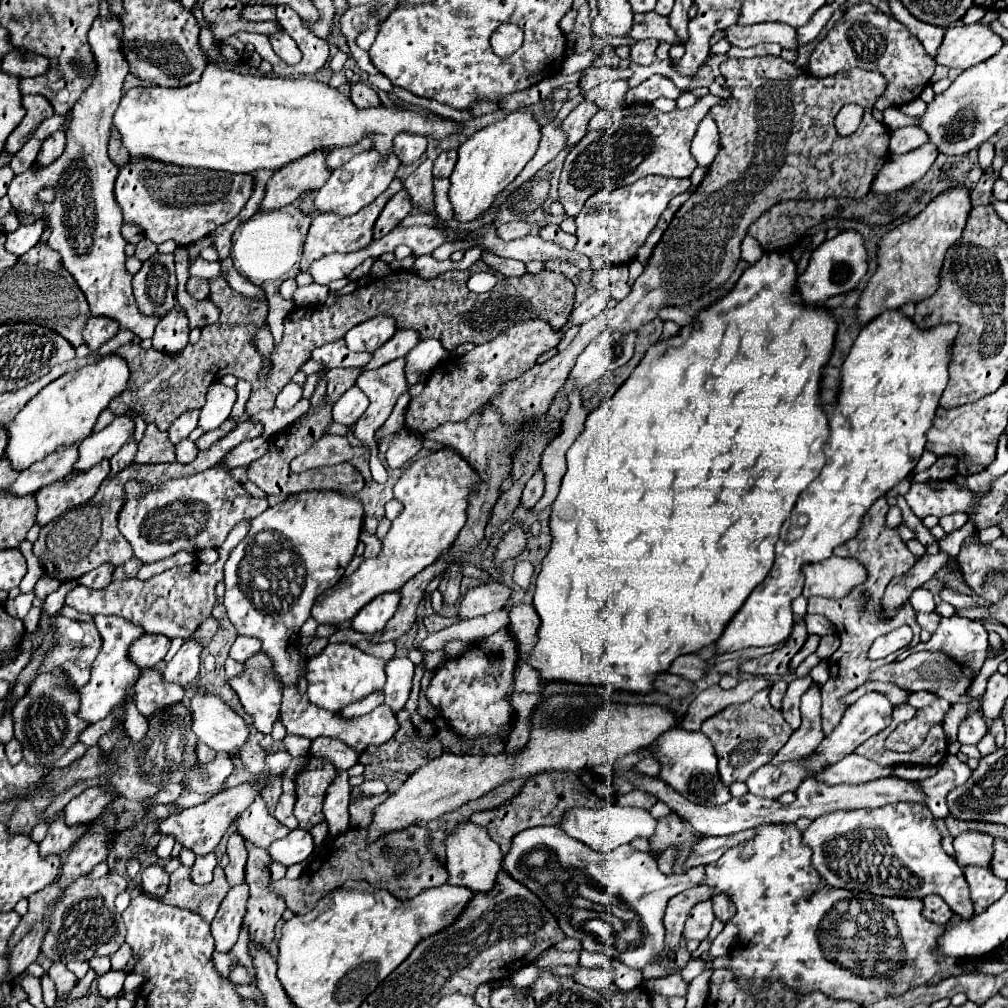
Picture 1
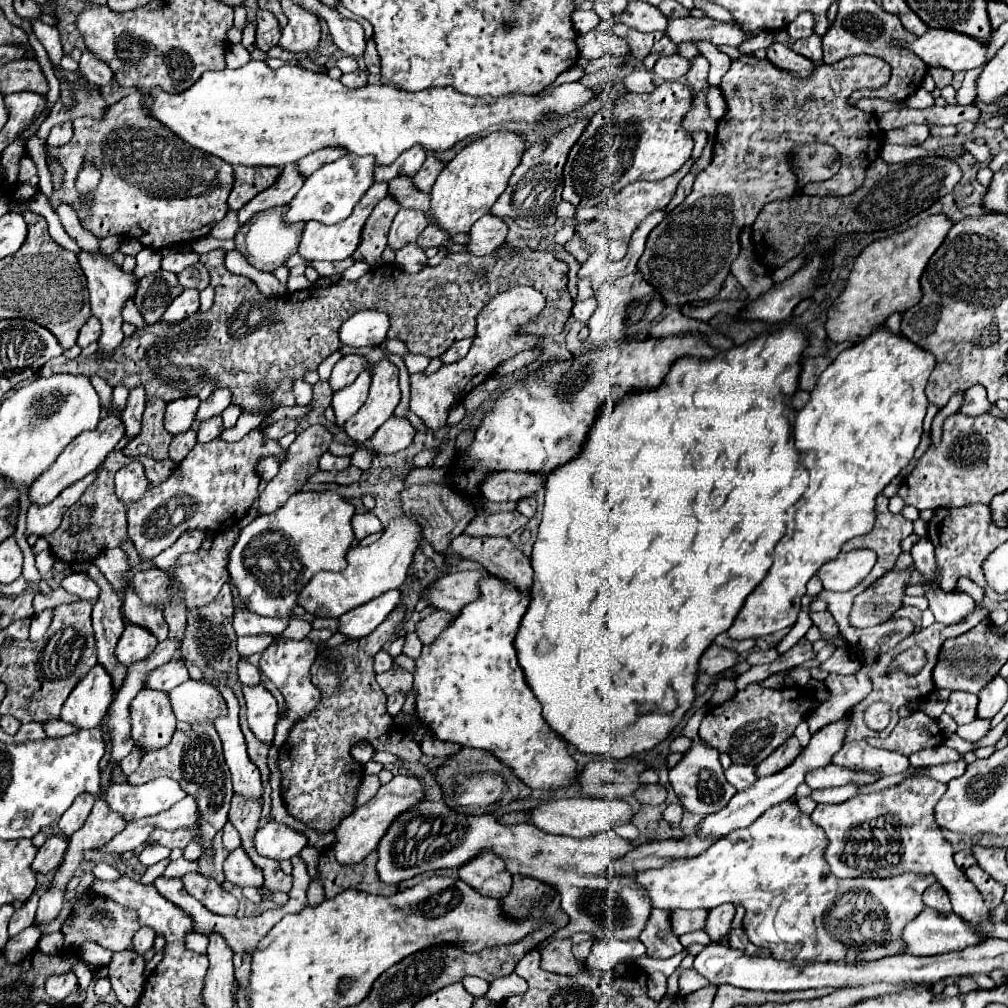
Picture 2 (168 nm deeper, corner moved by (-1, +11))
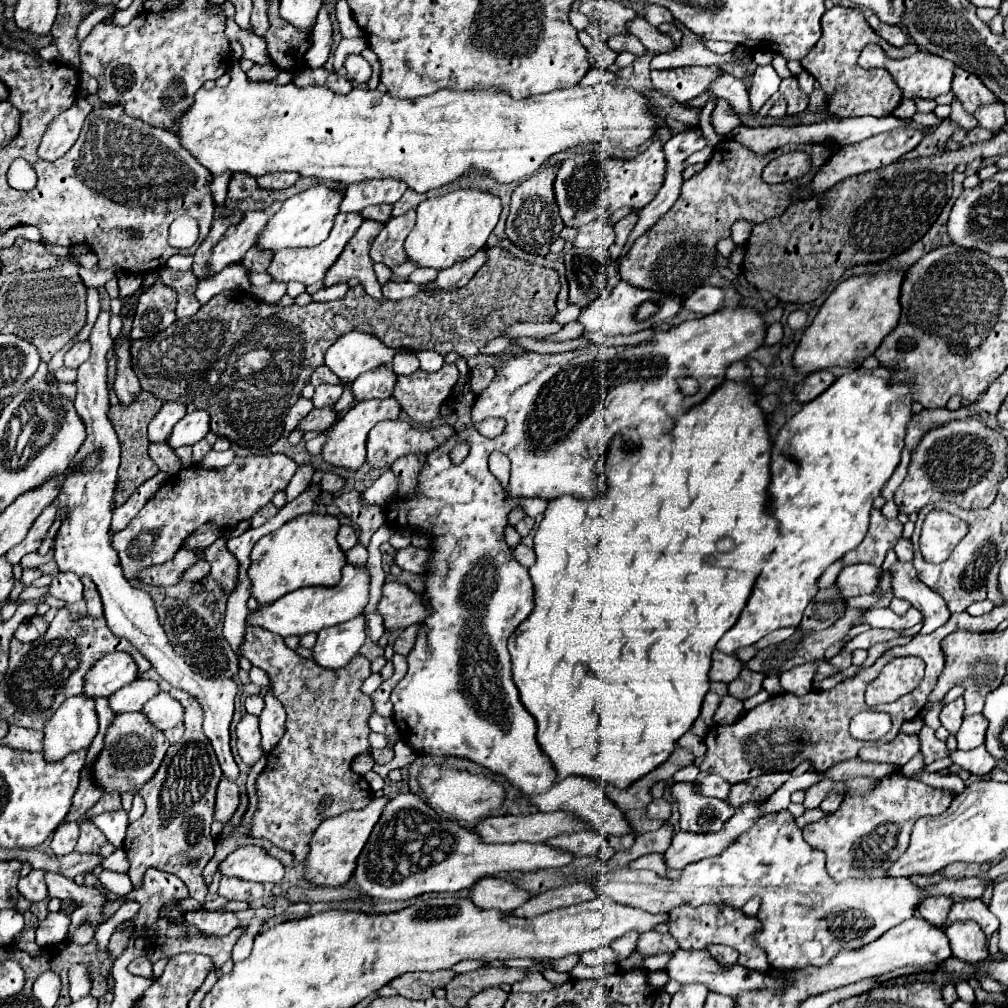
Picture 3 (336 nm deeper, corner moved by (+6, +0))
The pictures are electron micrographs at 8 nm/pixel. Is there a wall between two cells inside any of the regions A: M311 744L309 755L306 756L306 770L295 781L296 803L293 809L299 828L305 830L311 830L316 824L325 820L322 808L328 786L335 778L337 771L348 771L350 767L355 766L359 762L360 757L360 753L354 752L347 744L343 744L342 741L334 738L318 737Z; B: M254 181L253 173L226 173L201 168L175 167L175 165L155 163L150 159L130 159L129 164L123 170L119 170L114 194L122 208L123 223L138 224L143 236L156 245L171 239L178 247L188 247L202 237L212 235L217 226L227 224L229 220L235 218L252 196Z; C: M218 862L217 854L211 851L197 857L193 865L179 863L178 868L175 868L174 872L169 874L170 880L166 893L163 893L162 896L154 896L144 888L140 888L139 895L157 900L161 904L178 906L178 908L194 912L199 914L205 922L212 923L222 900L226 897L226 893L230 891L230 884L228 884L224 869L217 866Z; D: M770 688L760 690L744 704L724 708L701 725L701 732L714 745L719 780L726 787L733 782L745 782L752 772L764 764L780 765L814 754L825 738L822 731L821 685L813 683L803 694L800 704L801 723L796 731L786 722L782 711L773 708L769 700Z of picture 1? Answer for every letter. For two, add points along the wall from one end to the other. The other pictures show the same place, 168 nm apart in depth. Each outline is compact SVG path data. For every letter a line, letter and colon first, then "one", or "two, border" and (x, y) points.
A: two, border (309, 755), (327, 759), (337, 770)
B: one
C: two, border (193, 865), (192, 878), (198, 883), (209, 882), (212, 871), (217, 866)
D: two, border (793, 731), (781, 747), (769, 763)

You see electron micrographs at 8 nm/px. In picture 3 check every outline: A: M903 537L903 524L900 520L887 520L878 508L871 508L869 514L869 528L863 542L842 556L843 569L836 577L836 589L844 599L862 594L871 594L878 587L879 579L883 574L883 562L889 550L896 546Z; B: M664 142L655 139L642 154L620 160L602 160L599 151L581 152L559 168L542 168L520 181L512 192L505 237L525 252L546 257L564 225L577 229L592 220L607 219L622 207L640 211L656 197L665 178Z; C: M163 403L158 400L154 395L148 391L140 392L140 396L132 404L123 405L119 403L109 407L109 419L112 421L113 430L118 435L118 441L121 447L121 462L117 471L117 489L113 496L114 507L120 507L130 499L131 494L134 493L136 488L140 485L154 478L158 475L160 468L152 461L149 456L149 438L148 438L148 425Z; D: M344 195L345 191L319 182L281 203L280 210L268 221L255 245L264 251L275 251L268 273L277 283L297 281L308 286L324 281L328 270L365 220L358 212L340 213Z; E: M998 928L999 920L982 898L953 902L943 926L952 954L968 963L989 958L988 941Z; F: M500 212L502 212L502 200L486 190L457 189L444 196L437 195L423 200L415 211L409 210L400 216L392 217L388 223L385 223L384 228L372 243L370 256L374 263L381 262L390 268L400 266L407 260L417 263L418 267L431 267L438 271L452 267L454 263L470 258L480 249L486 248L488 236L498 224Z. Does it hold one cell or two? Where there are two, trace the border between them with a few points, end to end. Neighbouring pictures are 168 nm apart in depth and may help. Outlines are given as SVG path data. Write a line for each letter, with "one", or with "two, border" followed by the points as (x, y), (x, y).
A: two, border (843, 567), (853, 563), (864, 562), (881, 568)
B: two, border (558, 168), (553, 179), (552, 189), (559, 216), (564, 224)
C: one
D: two, border (339, 212), (335, 216), (329, 233), (321, 242), (309, 247), (286, 247), (275, 251)
E: two, border (945, 925), (963, 919), (971, 919), (988, 938)
F: two, border (415, 211), (414, 224), (403, 241), (403, 248), (409, 259)

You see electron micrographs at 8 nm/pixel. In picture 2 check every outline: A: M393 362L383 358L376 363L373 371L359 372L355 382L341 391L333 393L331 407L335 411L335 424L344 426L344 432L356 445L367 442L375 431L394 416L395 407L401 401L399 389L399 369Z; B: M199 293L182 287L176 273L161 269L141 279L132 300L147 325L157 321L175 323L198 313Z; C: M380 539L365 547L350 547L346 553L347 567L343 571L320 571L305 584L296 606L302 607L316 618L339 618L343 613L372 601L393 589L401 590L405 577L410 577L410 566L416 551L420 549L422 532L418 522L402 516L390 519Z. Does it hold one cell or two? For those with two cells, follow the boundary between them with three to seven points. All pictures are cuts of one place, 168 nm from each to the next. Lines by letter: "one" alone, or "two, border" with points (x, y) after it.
A: two, border (372, 372), (366, 399), (344, 423), (344, 426)
B: two, border (184, 288), (168, 305), (161, 320)
C: one

